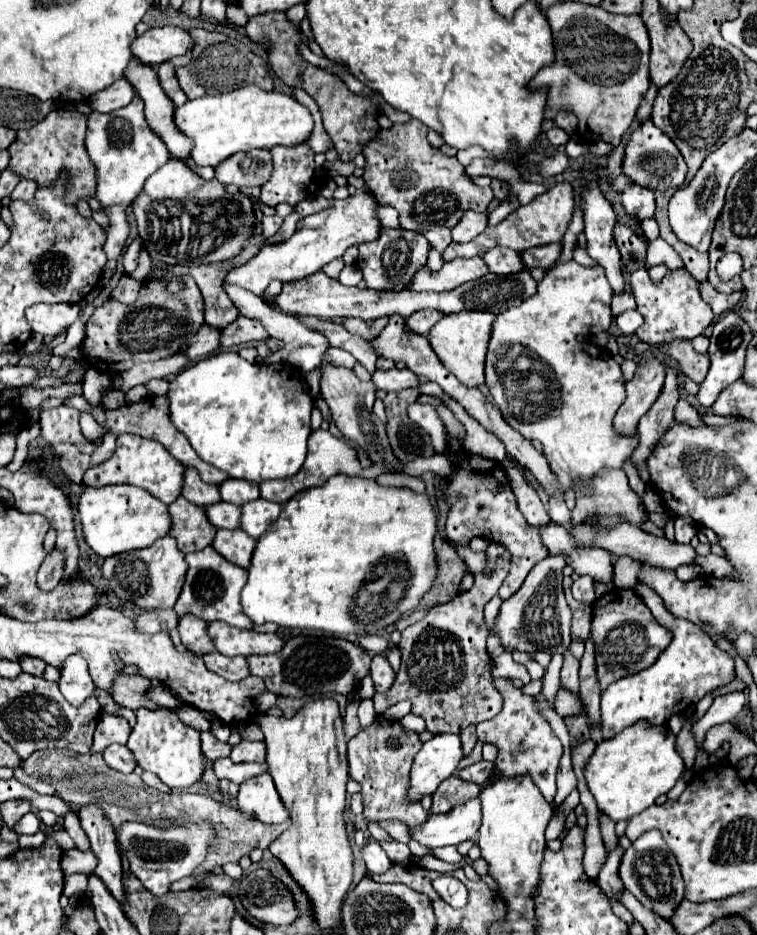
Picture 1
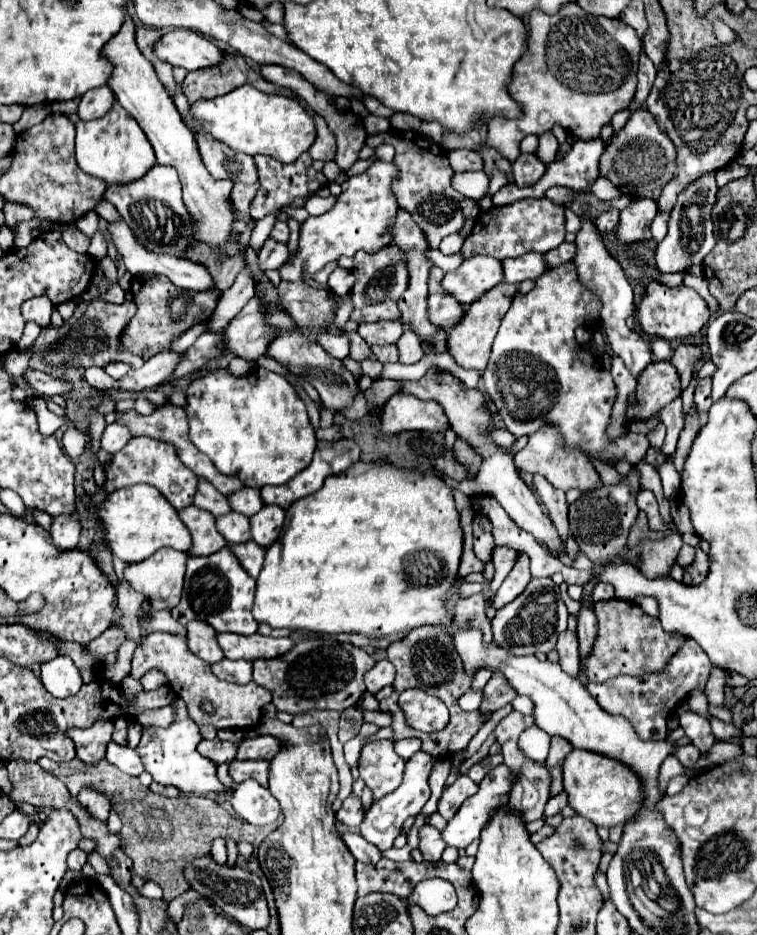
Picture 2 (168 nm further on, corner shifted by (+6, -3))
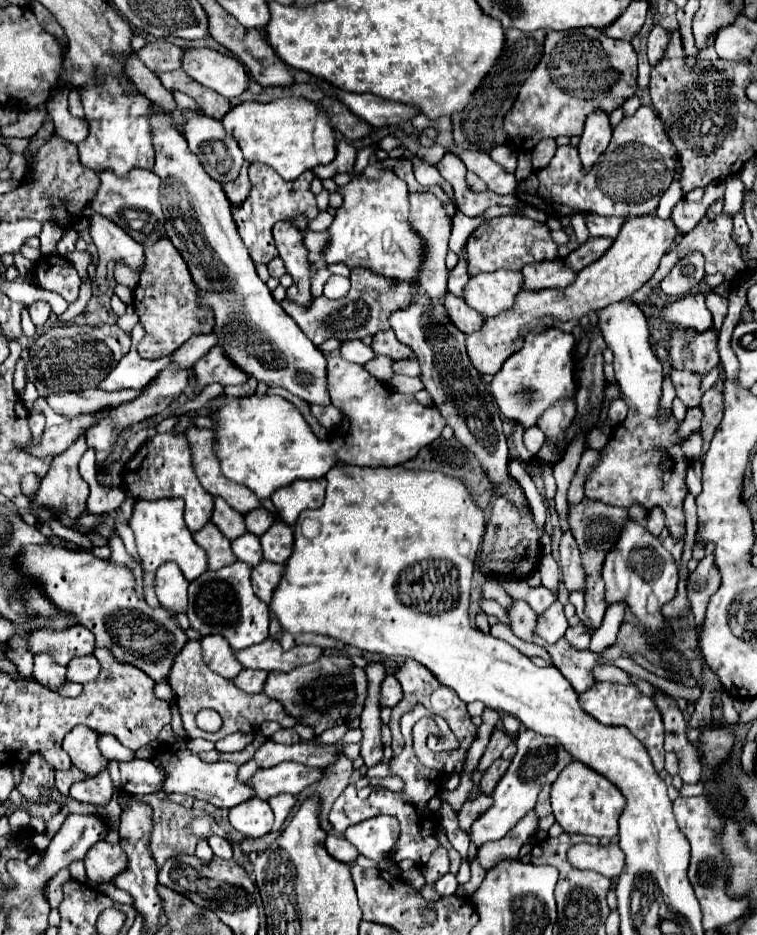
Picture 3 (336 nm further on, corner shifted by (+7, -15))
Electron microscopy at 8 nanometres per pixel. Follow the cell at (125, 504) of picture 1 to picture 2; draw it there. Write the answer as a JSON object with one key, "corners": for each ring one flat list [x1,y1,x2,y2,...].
{"corners":[[132,485,110,493,98,511,98,517,104,525,110,553,118,555,126,563,144,561,162,547,172,547,184,553,188,553,192,547,190,531,184,523,180,523,178,511,152,485]]}

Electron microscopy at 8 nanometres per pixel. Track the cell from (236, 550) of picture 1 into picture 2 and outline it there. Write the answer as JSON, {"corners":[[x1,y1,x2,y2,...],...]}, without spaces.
{"corners":[[242,543,242,545,232,545,232,551,236,553,236,557,240,559,242,567,248,571,250,577,258,579,258,573,264,565,264,555,266,555,266,549,260,547,258,543]]}

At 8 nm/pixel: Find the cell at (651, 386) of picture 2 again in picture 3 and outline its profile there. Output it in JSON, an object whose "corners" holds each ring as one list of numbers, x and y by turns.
{"corners":[[671,371,669,379,671,379,671,383,673,383,675,391,677,391,677,399,681,399,687,409,699,407,699,403,701,403,701,391,699,391,701,377,697,373]]}

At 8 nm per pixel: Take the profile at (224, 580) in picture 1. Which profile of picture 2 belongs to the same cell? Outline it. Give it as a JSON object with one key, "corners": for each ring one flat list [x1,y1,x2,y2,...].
{"corners":[[230,547,216,551,216,555,208,557,190,557,184,593,180,603,172,609,172,617,180,623,190,623,194,619,210,623,218,633,238,633,238,635,254,635,258,631,258,621,252,617,256,581,244,571,236,555]]}

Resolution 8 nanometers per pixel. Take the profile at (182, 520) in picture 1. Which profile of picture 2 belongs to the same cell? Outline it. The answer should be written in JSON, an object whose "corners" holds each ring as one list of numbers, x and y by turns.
{"corners":[[186,507,180,511,180,519,192,533,190,555,212,555,228,545,228,541,216,529,216,519,212,513,198,507]]}

